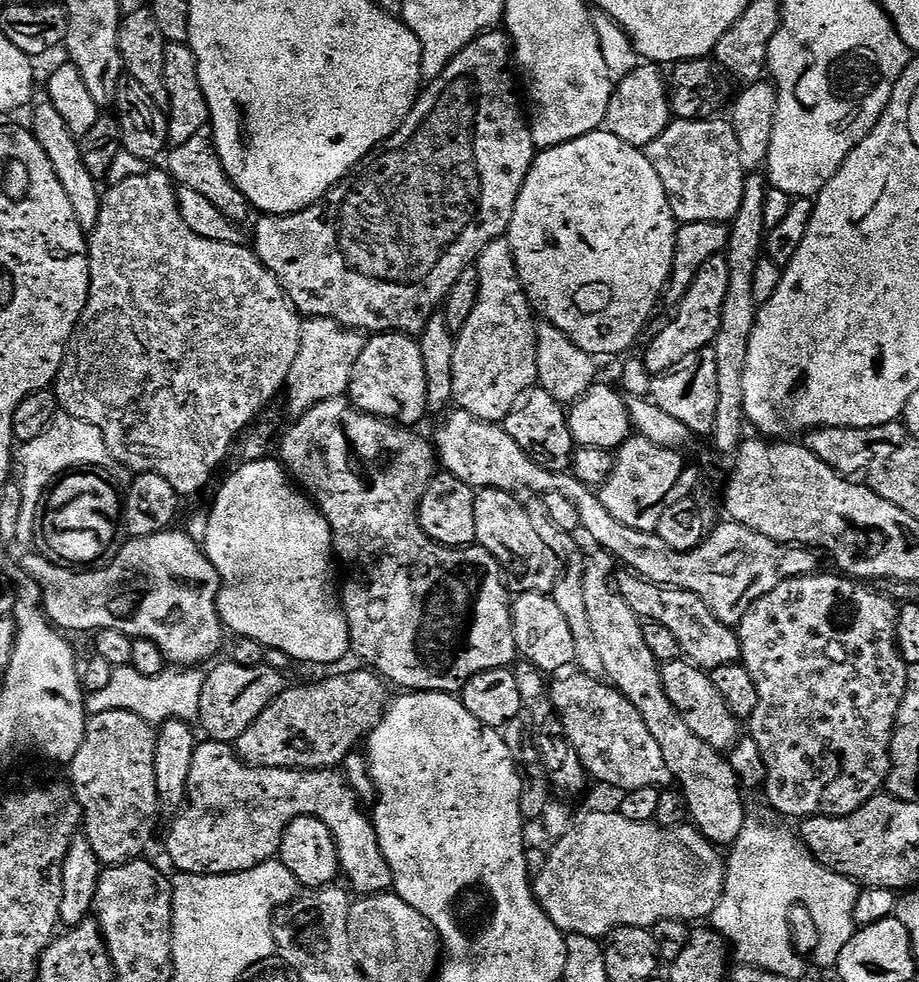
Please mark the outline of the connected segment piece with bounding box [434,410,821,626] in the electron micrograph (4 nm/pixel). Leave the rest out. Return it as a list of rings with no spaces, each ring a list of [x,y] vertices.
[[[459,410],[449,411],[444,418],[434,439],[443,471],[454,478],[462,478],[462,482],[469,484],[473,490],[497,488],[516,494],[524,491],[532,492],[528,494],[566,494],[566,498],[578,506],[582,532],[596,543],[597,549],[607,552],[623,567],[625,564],[628,567],[625,569],[651,584],[663,584],[665,588],[681,588],[690,594],[698,594],[698,598],[702,598],[702,602],[706,602],[706,606],[710,606],[710,610],[724,624],[739,626],[750,606],[754,606],[758,598],[770,594],[774,586],[790,578],[813,575],[819,569],[816,567],[821,557],[813,549],[779,544],[735,522],[720,524],[713,532],[711,529],[697,548],[685,552],[674,550],[662,542],[655,532],[622,526],[622,522],[618,522],[618,518],[602,506],[599,495],[578,482],[576,476],[568,472],[551,472],[538,466],[500,424],[479,420],[474,414]]]

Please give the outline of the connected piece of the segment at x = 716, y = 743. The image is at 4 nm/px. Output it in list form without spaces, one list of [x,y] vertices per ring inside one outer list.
[[[684,658],[667,661],[662,671],[666,694],[679,712],[684,713],[690,730],[694,730],[694,734],[714,750],[722,754],[731,753],[732,747],[742,738],[742,724],[730,710],[730,706],[726,706],[722,694],[718,694],[711,675]]]

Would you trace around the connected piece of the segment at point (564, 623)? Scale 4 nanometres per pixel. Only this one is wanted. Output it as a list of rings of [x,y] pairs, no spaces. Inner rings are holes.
[[[521,592],[511,605],[517,653],[545,674],[560,674],[571,669],[568,667],[576,660],[578,638],[572,633],[568,615],[561,610],[559,599],[542,592]]]

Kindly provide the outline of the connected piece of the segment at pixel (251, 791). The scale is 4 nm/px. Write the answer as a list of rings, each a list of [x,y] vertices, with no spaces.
[[[208,740],[207,742],[197,743],[194,750],[194,762],[190,762],[190,778],[188,779],[188,798],[179,813],[180,816],[172,824],[172,829],[168,832],[168,856],[172,859],[172,864],[180,874],[191,874],[194,876],[229,876],[235,872],[245,872],[254,870],[254,866],[262,866],[262,862],[273,859],[280,851],[282,834],[290,822],[299,816],[313,816],[318,818],[330,830],[334,842],[338,846],[340,855],[340,871],[346,877],[353,893],[360,896],[376,896],[379,892],[387,892],[392,888],[392,871],[382,854],[382,846],[378,842],[376,826],[372,822],[371,815],[362,807],[360,799],[356,797],[356,791],[349,786],[343,775],[336,770],[301,770],[298,768],[256,768],[253,764],[246,764],[236,754],[236,749],[231,743],[218,740]]]

